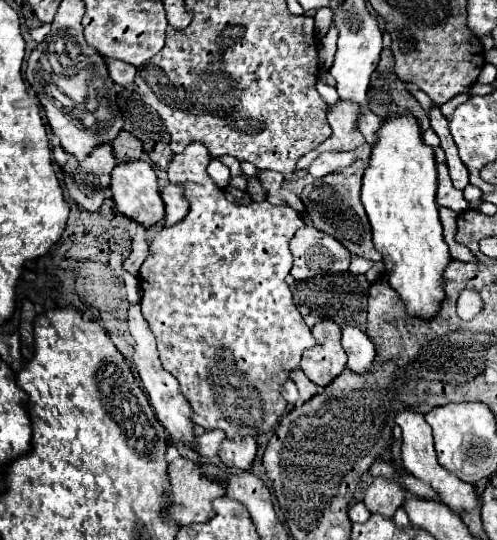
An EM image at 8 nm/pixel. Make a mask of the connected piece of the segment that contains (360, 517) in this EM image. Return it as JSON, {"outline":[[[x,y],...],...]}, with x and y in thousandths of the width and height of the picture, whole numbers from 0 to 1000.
{"outline":[[[714,931],[714,935],[702,943],[702,961],[706,961],[710,969],[734,969],[742,957],[746,957],[746,950],[742,950],[742,943],[734,939],[734,931]]]}

